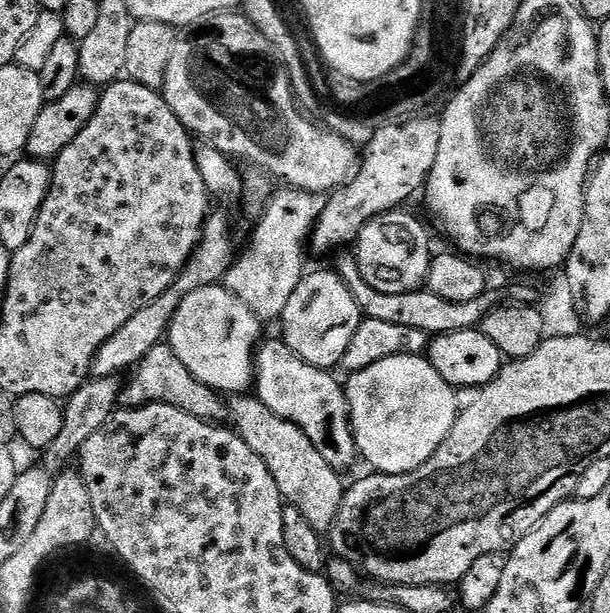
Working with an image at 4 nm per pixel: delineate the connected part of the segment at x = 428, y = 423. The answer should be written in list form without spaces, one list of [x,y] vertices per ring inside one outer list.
[[[406,351],[394,357],[379,359],[371,363],[371,367],[350,372],[348,376],[349,382],[346,380],[343,388],[357,440],[357,452],[373,468],[370,470],[378,474],[399,475],[422,469],[441,450],[449,433],[457,425],[458,390],[447,384],[443,375],[439,375],[439,371],[435,371],[433,364],[424,356]]]

